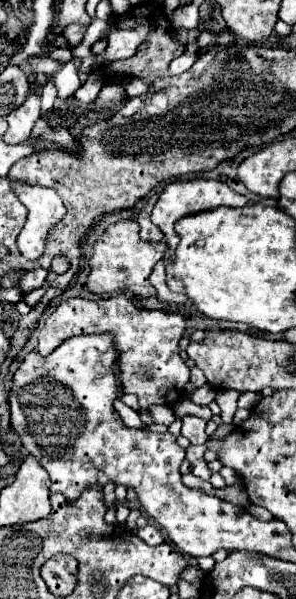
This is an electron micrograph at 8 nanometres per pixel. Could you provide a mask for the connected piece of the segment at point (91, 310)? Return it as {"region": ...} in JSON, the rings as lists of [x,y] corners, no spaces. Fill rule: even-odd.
{"region":[[[123,294],[113,298],[69,298],[63,300],[55,312],[47,318],[39,334],[39,354],[47,356],[63,340],[79,334],[97,334],[111,332],[119,350],[119,382],[123,392],[139,396],[143,424],[153,424],[147,416],[151,404],[173,404],[185,396],[185,384],[189,382],[189,368],[179,356],[179,340],[185,332],[185,318],[181,314],[169,314],[161,310],[143,310],[133,306]]]}

